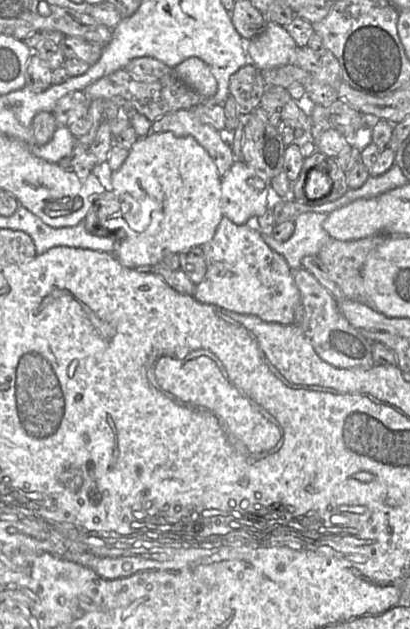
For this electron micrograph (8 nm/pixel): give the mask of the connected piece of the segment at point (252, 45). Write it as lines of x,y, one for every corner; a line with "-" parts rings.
270,21
256,37
246,42
250,62
260,70
292,64
297,48
286,28

